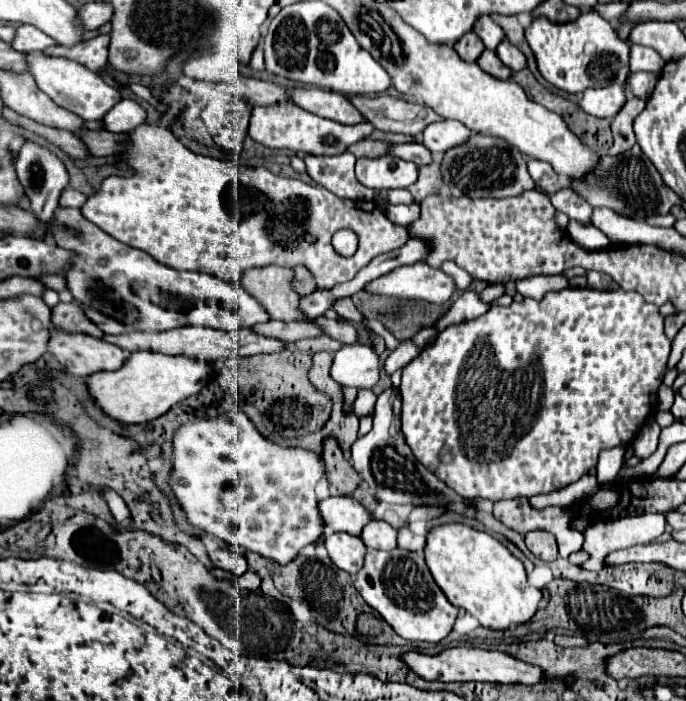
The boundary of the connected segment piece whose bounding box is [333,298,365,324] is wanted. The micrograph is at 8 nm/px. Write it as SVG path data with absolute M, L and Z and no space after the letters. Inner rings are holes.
M351 298L337 300L337 302L333 304L333 310L337 310L343 318L351 320L353 324L361 324L361 322L363 322L363 318L365 318L365 316L355 308L355 304L353 304L353 300L351 300Z

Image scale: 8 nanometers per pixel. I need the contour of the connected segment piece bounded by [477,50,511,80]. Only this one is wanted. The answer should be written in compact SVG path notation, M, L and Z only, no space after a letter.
M483 50L483 54L481 54L481 58L477 58L477 64L485 70L485 72L489 72L489 74L493 74L495 78L501 78L501 80L507 80L509 76L511 76L511 70L497 58L497 54L493 52L493 50Z

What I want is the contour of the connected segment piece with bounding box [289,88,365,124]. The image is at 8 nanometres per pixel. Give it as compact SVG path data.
M291 88L289 96L293 104L317 116L323 116L323 118L329 118L341 124L365 122L365 118L357 112L357 108L343 94L327 92L321 88Z

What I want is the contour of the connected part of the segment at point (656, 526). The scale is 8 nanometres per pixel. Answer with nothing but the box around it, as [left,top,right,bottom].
[581,514,665,570]

